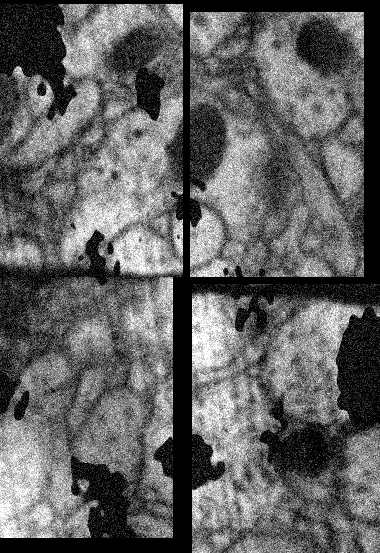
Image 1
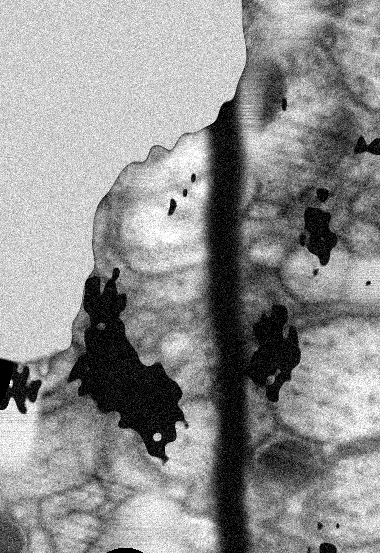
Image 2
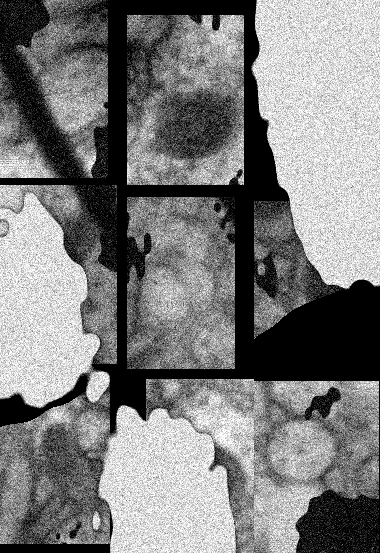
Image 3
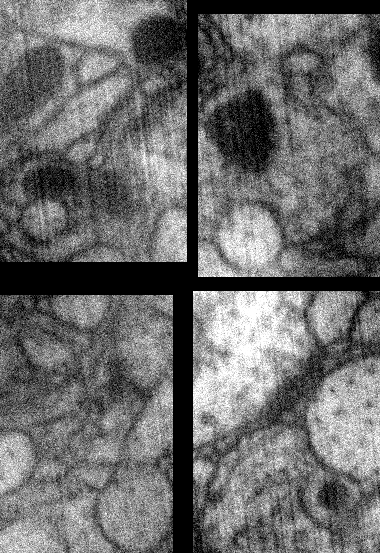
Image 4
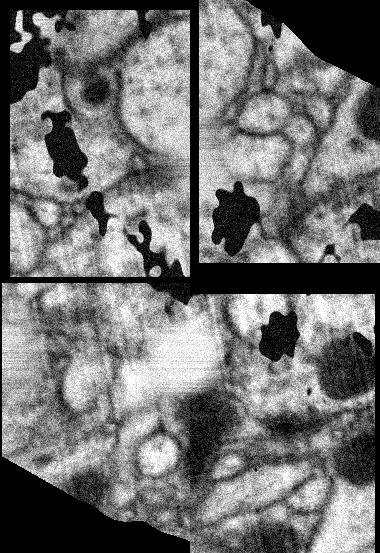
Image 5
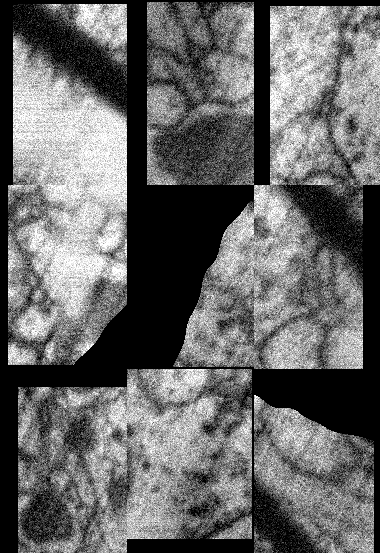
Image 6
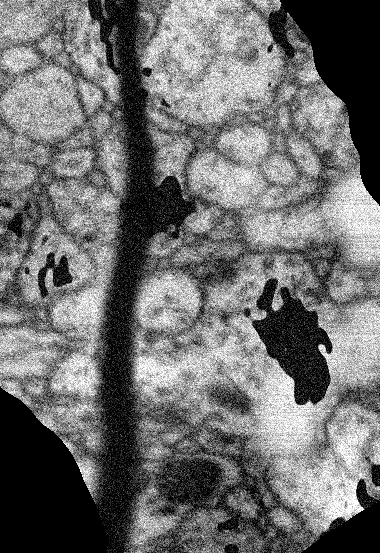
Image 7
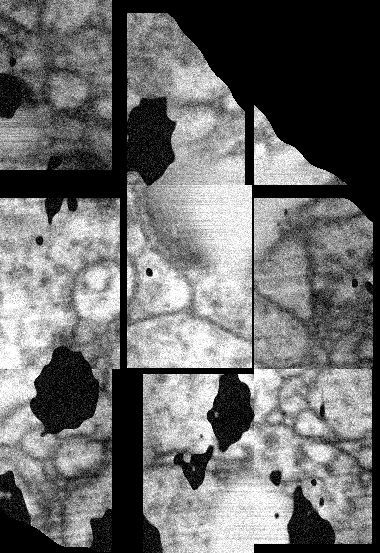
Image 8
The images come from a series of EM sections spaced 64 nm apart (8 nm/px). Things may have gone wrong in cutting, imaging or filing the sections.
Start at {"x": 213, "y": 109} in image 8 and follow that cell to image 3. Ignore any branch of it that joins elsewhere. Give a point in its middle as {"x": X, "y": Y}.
{"x": 12, "y": 504}

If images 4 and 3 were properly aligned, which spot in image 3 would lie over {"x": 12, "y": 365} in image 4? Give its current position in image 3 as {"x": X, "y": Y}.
{"x": 195, "y": 202}

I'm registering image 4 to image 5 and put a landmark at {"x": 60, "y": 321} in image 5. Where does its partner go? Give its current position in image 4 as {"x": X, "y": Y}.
{"x": 94, "y": 401}

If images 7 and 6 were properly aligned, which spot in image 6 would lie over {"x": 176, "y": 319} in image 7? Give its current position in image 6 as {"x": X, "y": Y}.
{"x": 157, "y": 389}

